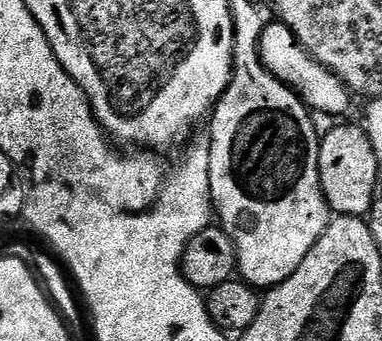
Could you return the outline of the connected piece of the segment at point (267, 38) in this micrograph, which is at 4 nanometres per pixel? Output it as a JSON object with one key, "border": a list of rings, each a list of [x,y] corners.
{"border":[[[267,21],[258,52],[261,54],[265,66],[283,84],[289,86],[310,107],[311,111],[317,112],[319,115],[321,115],[320,113],[342,114],[349,108],[352,91],[327,66],[313,58],[282,21]]]}

